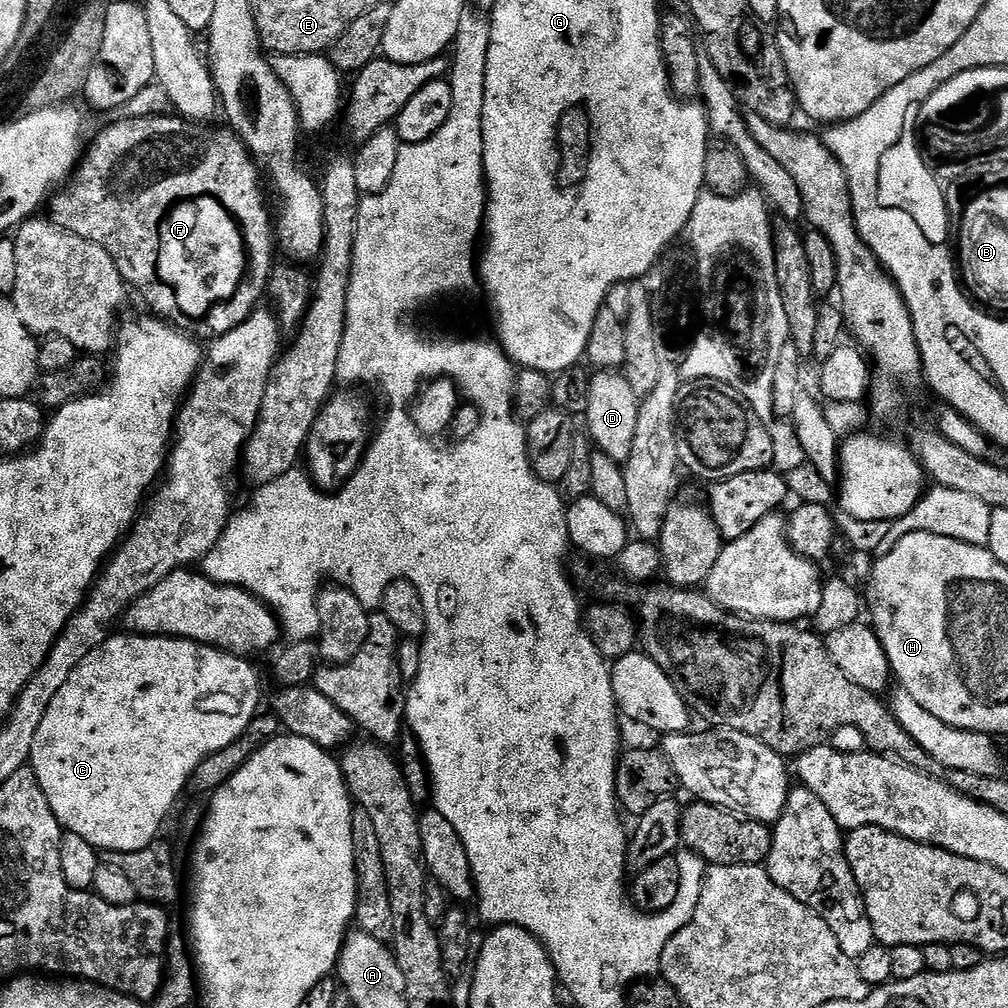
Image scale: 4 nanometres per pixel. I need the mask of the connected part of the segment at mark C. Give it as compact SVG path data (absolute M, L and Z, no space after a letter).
M109 635L98 650L90 650L82 662L66 678L66 686L54 694L54 702L50 702L50 710L42 718L42 726L38 726L38 734L34 734L32 759L30 767L38 778L38 786L42 786L42 794L46 794L46 802L50 802L50 810L58 818L64 832L78 834L78 838L86 838L90 846L104 852L133 852L150 846L157 839L160 827L168 816L168 811L176 804L176 799L189 787L194 770L210 754L230 746L250 726L250 722L261 711L260 680L251 668L249 661L242 656L232 656L221 648L211 648L193 640L179 640L173 636L124 636Z

